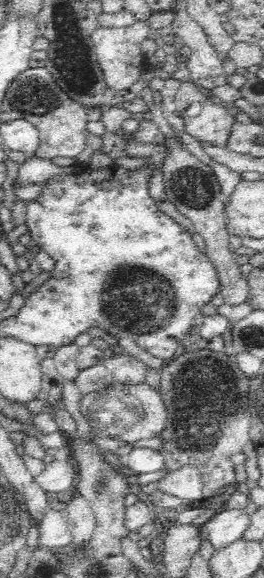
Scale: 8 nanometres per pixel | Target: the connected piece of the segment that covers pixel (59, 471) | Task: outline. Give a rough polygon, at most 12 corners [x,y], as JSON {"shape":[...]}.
{"shape":[[53,460],[35,477],[47,493],[63,494],[79,473],[77,461]]}

